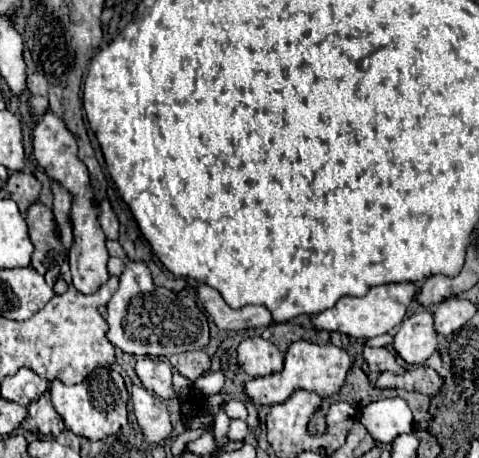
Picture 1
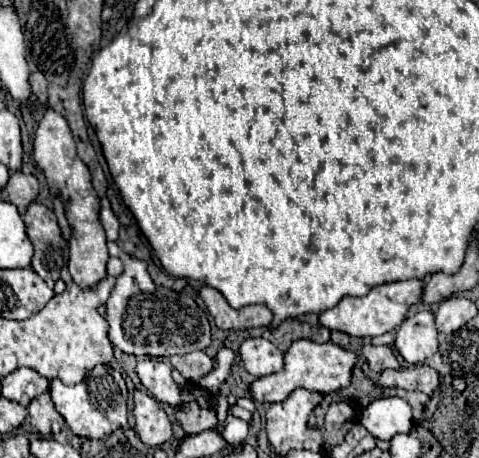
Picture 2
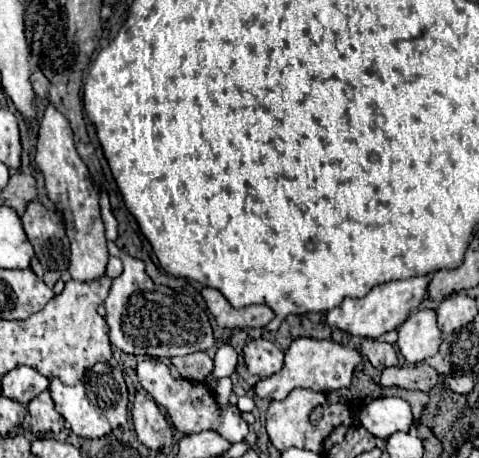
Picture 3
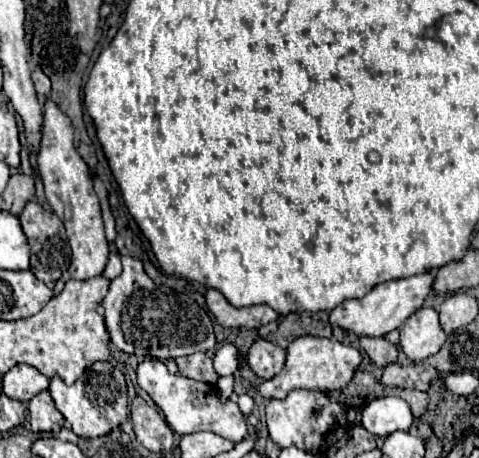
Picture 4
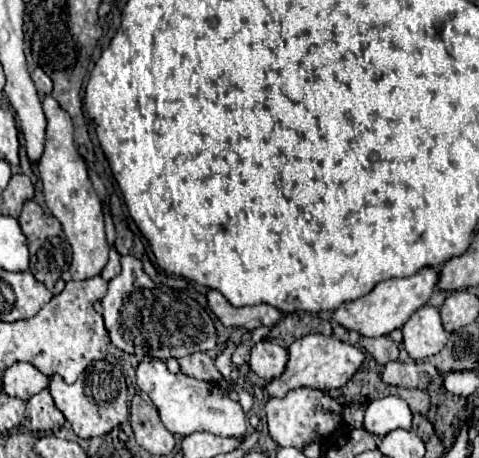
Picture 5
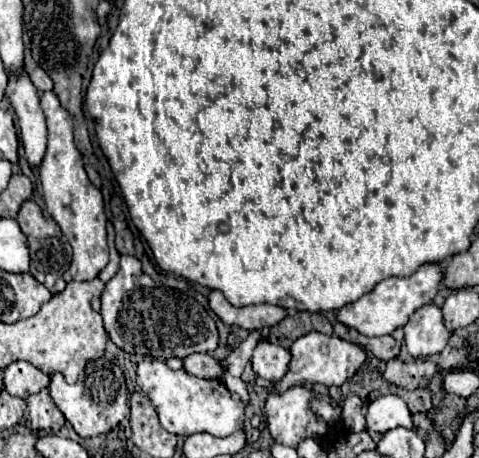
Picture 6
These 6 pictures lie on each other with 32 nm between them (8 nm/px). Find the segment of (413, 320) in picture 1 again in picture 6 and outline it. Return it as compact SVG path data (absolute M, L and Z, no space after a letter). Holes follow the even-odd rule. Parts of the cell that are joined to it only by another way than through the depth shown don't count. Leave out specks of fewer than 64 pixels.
M436 304L418 308L404 326L404 332L408 352L416 358L426 358L442 352L450 340L450 332L444 326L442 308Z

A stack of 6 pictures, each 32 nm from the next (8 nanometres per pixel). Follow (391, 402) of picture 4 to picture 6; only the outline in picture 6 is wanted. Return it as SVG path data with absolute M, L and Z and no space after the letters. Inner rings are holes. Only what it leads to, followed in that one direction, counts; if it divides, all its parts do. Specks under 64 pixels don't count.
M388 394L388 396L376 398L368 406L366 422L368 422L368 430L384 434L398 426L412 428L412 414L400 396Z

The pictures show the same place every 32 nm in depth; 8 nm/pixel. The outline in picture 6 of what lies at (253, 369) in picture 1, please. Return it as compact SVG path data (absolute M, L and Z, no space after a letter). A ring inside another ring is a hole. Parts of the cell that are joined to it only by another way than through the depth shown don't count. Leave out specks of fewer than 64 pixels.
M260 342L252 356L252 368L260 378L276 384L288 372L290 360L292 360L290 350L270 342Z

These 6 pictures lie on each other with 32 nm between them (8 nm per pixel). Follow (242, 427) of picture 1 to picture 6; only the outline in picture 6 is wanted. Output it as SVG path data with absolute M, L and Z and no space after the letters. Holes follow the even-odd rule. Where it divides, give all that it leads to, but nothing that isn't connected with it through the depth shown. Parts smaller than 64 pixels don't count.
M146 356L138 364L138 386L148 394L152 400L160 424L176 434L176 436L192 436L192 434L212 434L218 438L226 438L232 432L236 432L244 424L244 402L234 400L232 392L226 388L226 384L218 378L206 380L188 374L182 370L172 370L164 360L156 360Z

